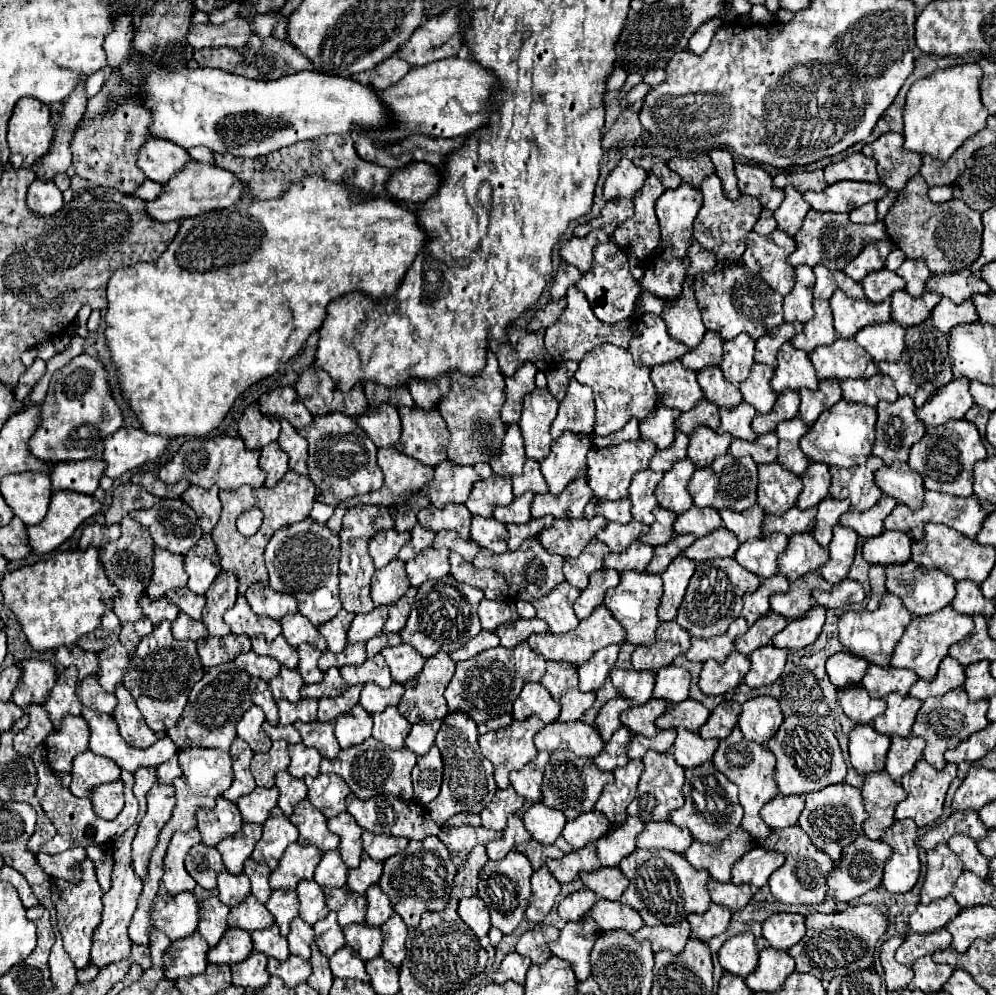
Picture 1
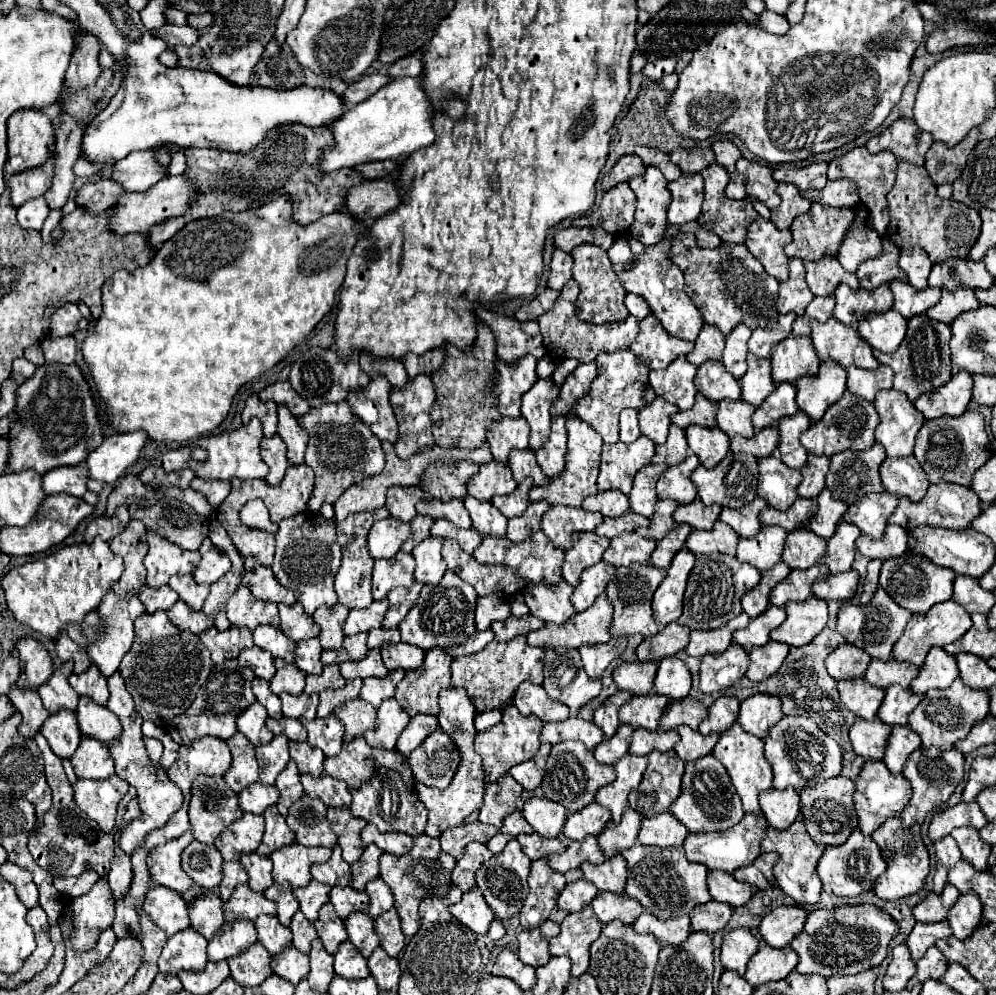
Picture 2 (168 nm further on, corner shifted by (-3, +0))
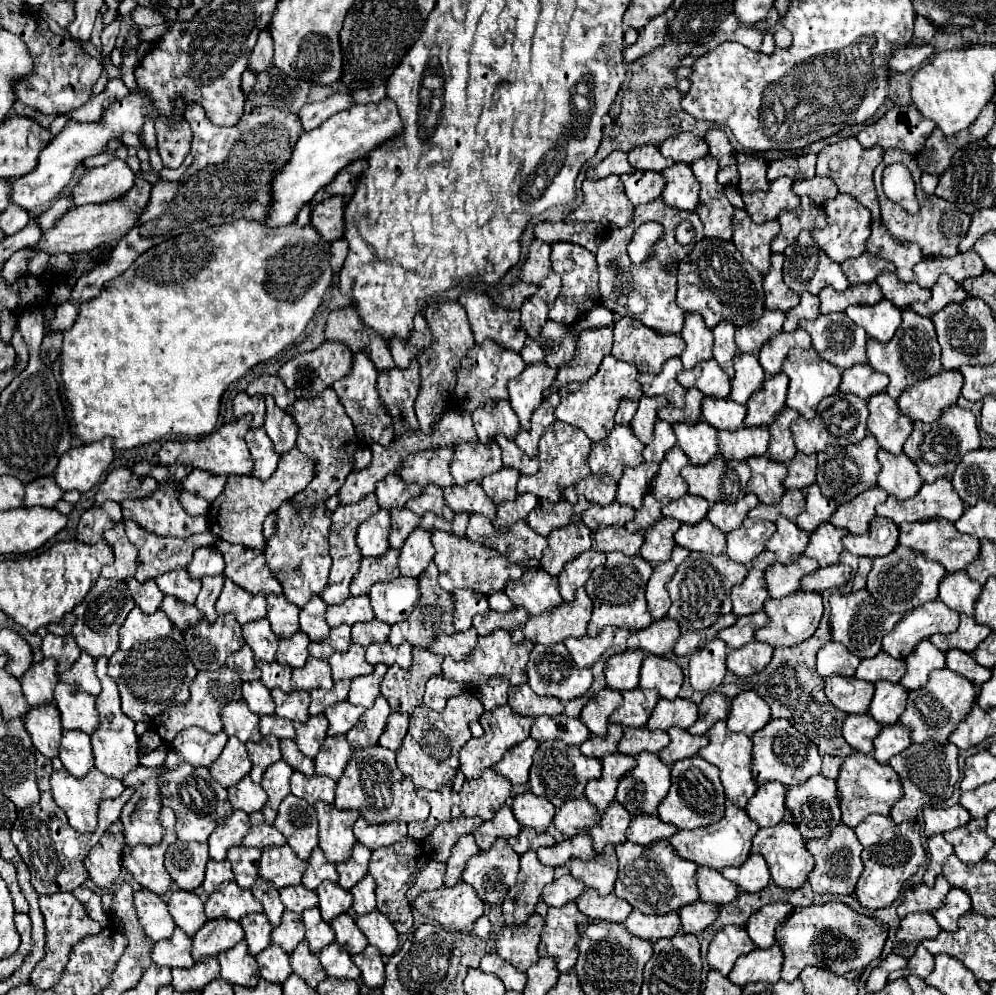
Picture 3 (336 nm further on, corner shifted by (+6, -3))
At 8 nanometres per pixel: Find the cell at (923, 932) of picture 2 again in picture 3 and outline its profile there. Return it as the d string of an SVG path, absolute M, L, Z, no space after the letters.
M909 913L901 921L901 929L897 931L893 951L907 959L915 953L915 949L921 941L937 937L939 931L941 931L941 927L937 925L933 915L929 915L929 913Z

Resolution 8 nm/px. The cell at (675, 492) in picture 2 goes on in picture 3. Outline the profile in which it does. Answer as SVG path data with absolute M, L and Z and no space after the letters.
M679 447L671 449L671 451L665 455L663 463L661 463L661 469L659 469L657 477L655 477L655 483L653 483L651 493L653 493L657 499L669 499L669 501L683 497L683 495L687 493L687 485L685 485L685 481L681 479L679 471L681 471L687 463L689 463L689 459L687 459L687 455L685 455Z

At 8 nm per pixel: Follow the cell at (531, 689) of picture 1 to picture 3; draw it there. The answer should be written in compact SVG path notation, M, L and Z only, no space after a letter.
M529 685L509 687L509 705L515 713L525 717L539 717L539 715L561 715L563 703L555 697L537 697Z

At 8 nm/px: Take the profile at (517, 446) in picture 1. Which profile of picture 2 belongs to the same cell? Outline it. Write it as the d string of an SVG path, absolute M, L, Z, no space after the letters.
M500 418L498 422L492 422L486 430L488 444L492 448L492 456L496 460L506 462L512 448L524 450L528 448L528 436L530 426L526 426L526 418Z

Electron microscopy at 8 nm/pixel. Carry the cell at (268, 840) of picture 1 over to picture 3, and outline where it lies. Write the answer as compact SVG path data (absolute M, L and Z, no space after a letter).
M261 811L251 813L251 831L243 839L245 847L265 849L265 847L281 847L285 843L287 843L287 839L273 825L265 823Z

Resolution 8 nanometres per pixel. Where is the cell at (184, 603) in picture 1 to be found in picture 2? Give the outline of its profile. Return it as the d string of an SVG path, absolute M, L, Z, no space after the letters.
M176 574L176 576L170 578L168 584L170 584L172 590L178 592L178 596L180 596L186 604L190 604L194 610L202 610L202 604L204 604L204 600L206 600L206 594L210 592L210 586L206 586L206 584L196 584L194 578L192 578L192 574L184 574L184 576Z

